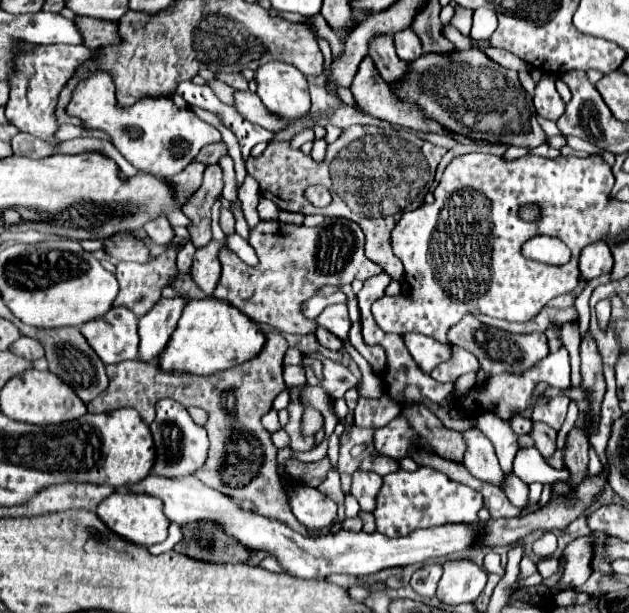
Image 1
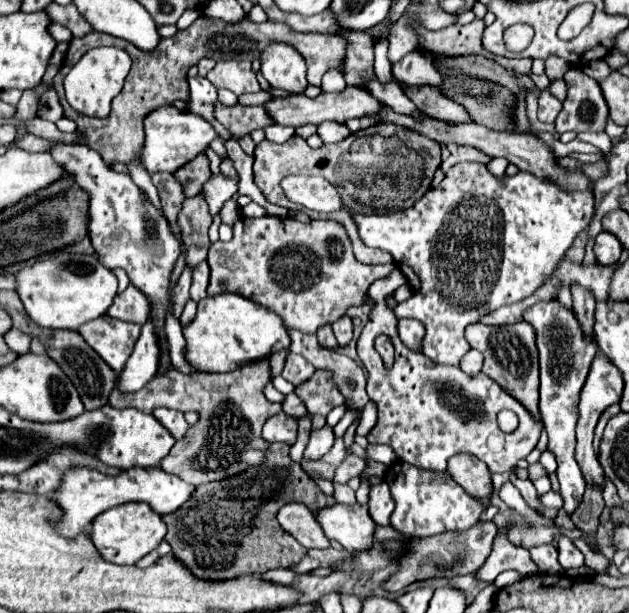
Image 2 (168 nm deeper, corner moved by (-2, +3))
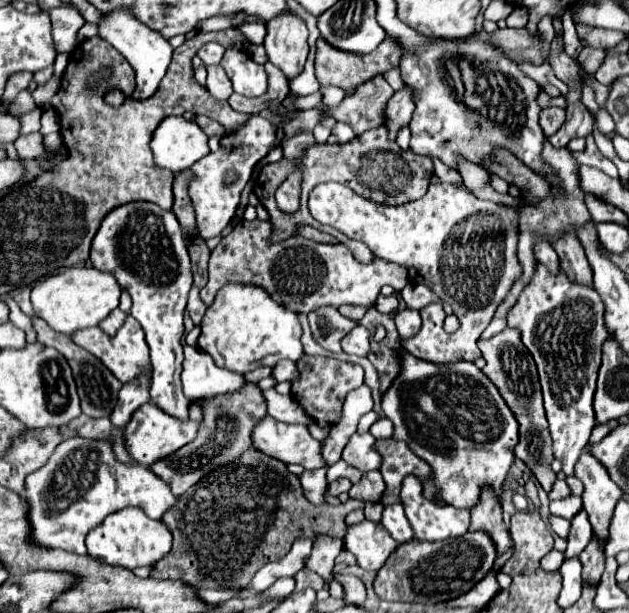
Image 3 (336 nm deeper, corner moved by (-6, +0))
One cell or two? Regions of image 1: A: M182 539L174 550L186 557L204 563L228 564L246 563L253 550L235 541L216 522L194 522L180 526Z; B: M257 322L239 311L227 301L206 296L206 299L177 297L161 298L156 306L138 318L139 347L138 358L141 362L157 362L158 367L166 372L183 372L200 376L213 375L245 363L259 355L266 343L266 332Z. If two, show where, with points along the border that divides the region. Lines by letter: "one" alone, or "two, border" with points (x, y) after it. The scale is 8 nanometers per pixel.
A: one
B: two, border (188, 300), (184, 304), (177, 324), (170, 334), (170, 338), (157, 356), (156, 361)

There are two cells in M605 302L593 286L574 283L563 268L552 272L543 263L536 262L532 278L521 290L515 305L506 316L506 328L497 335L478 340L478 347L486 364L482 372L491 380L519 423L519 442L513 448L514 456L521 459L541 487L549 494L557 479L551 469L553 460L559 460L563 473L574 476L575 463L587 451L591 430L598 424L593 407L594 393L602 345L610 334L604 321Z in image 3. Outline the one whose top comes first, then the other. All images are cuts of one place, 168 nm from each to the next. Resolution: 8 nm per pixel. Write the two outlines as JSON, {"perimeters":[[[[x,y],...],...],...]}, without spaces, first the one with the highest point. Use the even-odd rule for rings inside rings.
{"perimeters":[[[[536,262],[532,278],[521,290],[515,305],[509,309],[506,316],[506,328],[519,331],[521,342],[529,350],[536,363],[539,382],[542,388],[544,409],[549,431],[553,441],[553,452],[556,460],[561,461],[563,473],[574,476],[575,463],[579,456],[587,451],[591,430],[598,424],[593,407],[594,393],[600,363],[602,362],[602,345],[610,334],[604,321],[605,302],[593,286],[574,283],[563,268],[552,272],[543,263]]],[[[505,328],[488,339],[480,338],[478,347],[486,362],[482,372],[499,390],[505,404],[511,409],[515,420],[519,423],[519,442],[516,442],[513,448],[514,456],[527,465],[534,480],[537,480],[549,494],[551,488],[554,487],[557,475],[551,469],[551,463],[555,459],[553,441],[544,409],[536,363],[529,350],[521,342],[519,331],[513,328]]]]}

